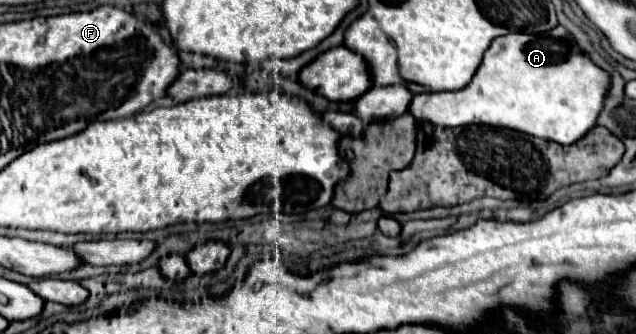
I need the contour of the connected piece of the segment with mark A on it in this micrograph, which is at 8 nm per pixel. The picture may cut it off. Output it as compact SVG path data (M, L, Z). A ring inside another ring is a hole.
M555 27L541 35L529 33L511 33L497 37L475 77L467 87L459 91L443 91L443 93L421 93L413 95L409 103L409 113L417 121L429 121L437 127L459 127L459 125L493 125L493 127L509 127L515 131L523 131L533 137L543 137L555 143L571 145L581 139L589 129L593 129L595 119L603 107L603 99L609 87L609 75L599 69L573 41L573 37L563 29Z

